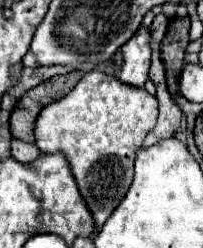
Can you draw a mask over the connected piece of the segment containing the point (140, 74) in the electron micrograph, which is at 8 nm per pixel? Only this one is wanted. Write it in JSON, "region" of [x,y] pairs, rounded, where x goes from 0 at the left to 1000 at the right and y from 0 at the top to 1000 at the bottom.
{"region":[[[685,109],[675,133],[586,198],[576,238],[596,246],[567,310],[645,351],[704,351],[724,327],[744,214],[734,214],[734,117]]]}

